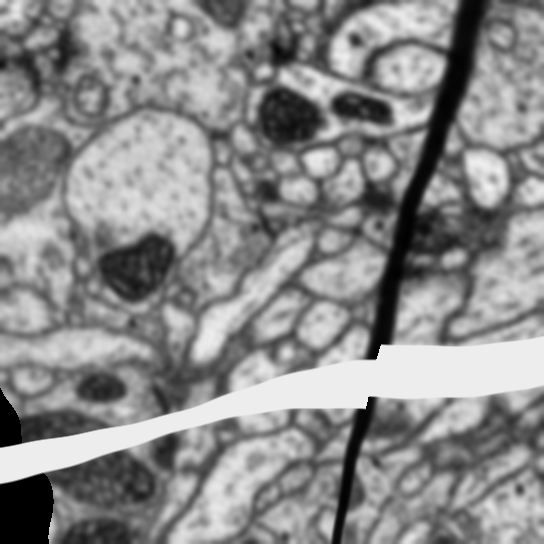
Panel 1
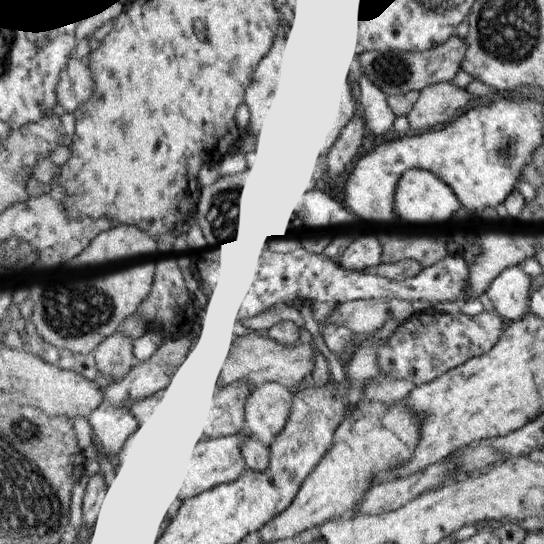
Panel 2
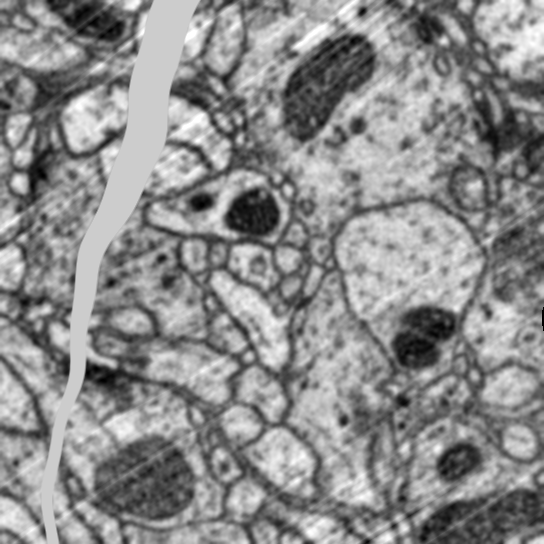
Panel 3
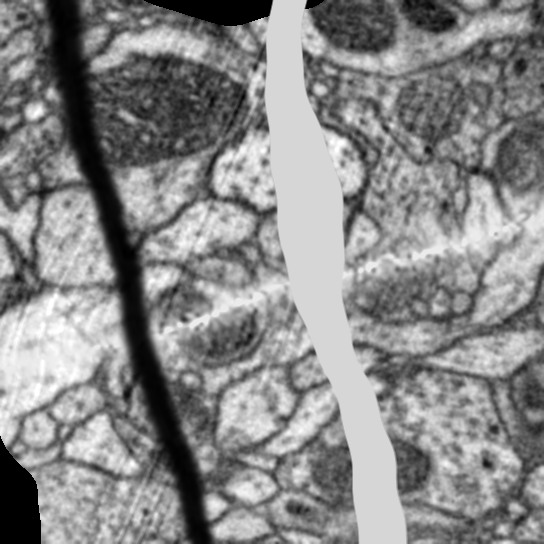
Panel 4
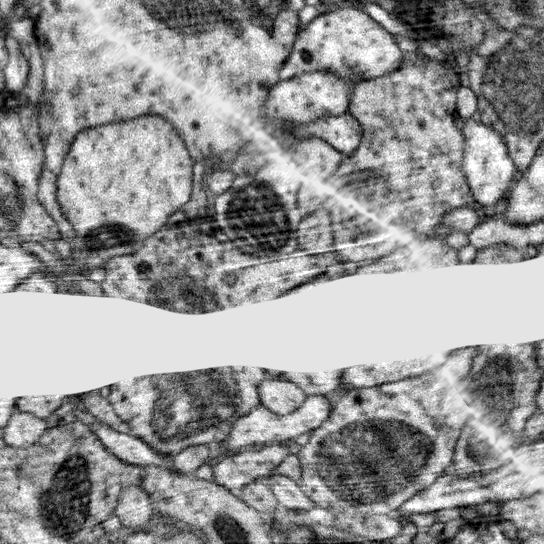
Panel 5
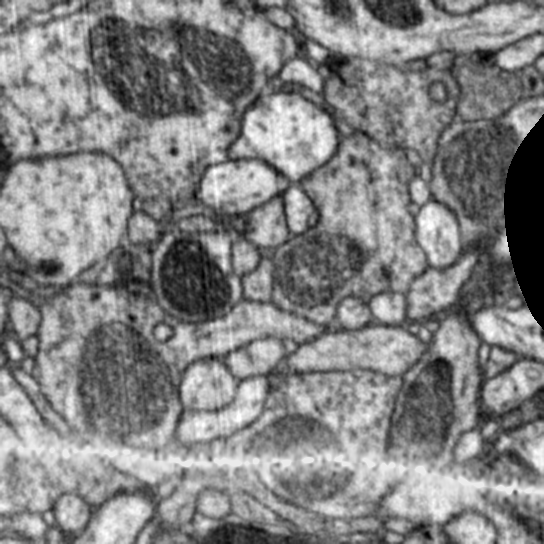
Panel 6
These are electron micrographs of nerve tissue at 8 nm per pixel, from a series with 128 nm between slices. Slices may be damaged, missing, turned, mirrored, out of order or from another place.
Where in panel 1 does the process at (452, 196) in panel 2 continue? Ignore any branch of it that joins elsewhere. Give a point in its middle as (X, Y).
(411, 69)

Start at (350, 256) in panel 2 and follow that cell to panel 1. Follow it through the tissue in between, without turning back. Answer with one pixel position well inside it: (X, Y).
(381, 165)

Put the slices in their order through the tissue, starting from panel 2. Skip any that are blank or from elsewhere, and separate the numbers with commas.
2, 1, 3, 5, 6, 4

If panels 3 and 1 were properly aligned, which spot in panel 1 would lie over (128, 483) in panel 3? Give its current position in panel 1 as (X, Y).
(400, 415)

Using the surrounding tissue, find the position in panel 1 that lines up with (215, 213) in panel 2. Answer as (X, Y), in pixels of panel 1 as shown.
(254, 109)

